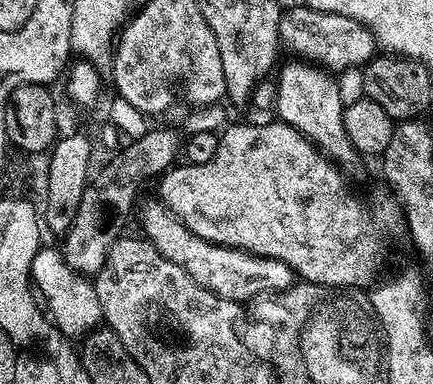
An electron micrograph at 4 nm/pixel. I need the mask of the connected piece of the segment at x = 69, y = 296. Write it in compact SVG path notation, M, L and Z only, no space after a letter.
M39 247L36 258L32 258L30 279L33 287L44 305L49 319L59 328L62 335L67 338L81 338L91 328L99 327L102 320L102 307L96 298L96 290L89 279L71 272L57 247L46 247Z

